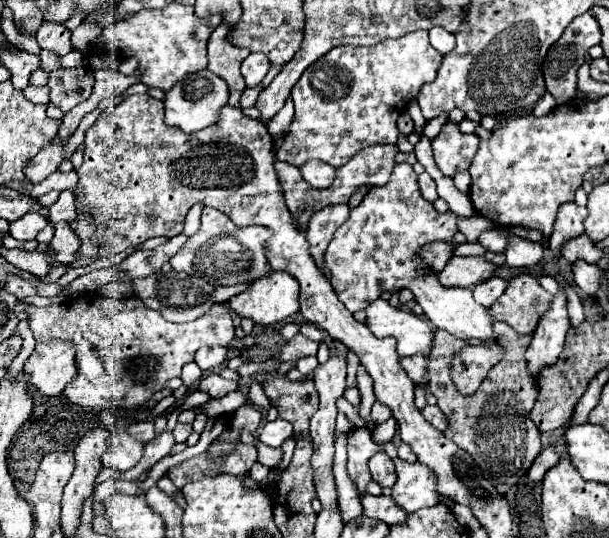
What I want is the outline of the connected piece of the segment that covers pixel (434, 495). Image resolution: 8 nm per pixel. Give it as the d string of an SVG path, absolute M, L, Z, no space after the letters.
M392 442L386 443L383 450L395 465L397 483L391 489L391 497L399 509L403 509L405 513L415 513L423 507L433 507L439 503L435 475L431 475L427 467L423 467L419 461L401 461Z

